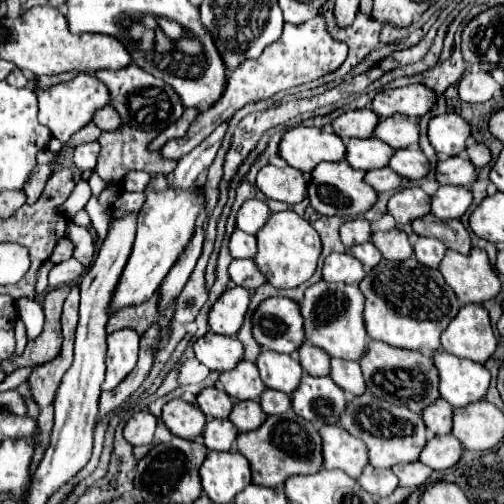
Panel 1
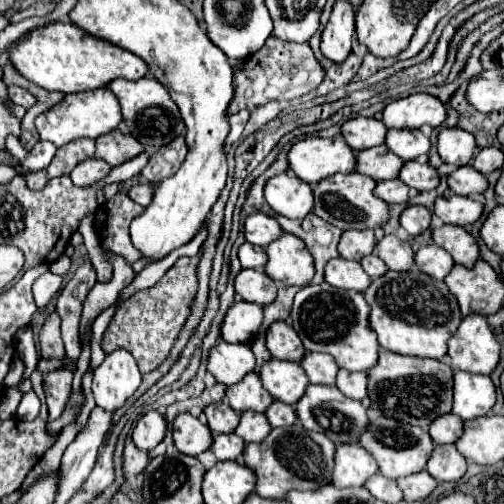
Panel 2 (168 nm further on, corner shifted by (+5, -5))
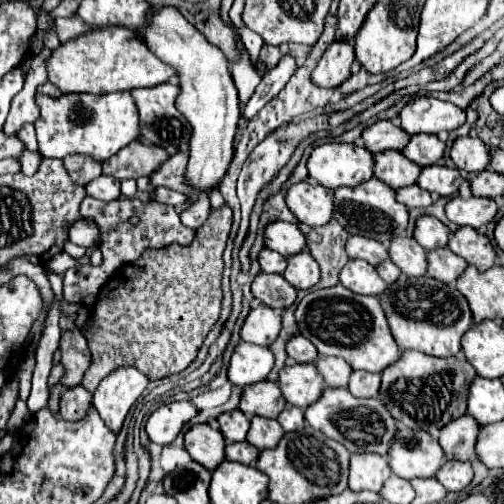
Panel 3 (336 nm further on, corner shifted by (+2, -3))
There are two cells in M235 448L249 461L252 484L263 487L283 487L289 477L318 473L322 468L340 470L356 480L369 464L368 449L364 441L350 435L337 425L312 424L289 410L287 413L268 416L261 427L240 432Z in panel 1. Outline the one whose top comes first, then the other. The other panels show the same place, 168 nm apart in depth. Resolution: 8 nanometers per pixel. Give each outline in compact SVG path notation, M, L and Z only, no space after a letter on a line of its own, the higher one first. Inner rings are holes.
M293 410L268 416L256 430L240 432L235 448L249 461L252 484L263 487L283 487L289 477L318 473L323 468L323 445L318 425L305 420Z
M320 425L323 445L323 468L340 470L356 480L369 464L368 449L364 441L350 435L337 425Z

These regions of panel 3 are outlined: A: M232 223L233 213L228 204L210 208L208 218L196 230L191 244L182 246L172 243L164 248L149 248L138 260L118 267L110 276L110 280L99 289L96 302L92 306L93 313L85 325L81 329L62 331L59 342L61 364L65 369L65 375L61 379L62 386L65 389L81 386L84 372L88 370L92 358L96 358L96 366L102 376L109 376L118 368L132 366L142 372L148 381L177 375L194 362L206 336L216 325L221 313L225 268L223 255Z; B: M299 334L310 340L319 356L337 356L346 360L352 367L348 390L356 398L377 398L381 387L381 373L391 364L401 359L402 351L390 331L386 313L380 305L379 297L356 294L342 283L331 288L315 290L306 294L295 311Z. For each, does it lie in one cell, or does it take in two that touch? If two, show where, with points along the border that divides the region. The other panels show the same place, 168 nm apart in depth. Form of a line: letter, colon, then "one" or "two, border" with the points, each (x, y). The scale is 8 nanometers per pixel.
A: two, border (81, 329), (80, 331), (86, 340), (92, 357)
B: two, border (353, 371), (357, 369), (380, 373)

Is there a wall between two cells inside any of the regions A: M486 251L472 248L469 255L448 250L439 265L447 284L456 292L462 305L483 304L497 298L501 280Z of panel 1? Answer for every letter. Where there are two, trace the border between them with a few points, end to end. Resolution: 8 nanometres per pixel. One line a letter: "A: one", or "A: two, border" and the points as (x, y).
A: one

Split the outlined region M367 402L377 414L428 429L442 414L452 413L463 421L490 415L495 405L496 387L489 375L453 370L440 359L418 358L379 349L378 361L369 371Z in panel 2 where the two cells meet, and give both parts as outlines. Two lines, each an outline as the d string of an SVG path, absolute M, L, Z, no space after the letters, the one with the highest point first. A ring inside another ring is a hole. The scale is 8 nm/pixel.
M379 349L378 361L369 371L367 402L377 414L428 429L430 422L451 413L453 369L440 359L418 358Z
M454 370L451 413L463 421L490 415L497 399L495 389L489 375Z

